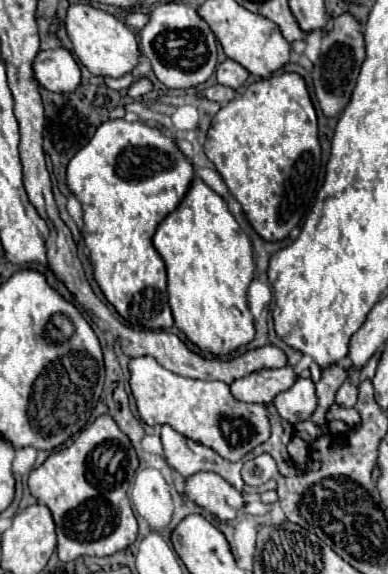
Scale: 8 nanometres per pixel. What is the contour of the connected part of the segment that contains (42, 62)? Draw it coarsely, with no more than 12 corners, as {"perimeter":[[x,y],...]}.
{"perimeter":[[65,48],[39,52],[33,70],[51,92],[81,84],[79,64]]}

